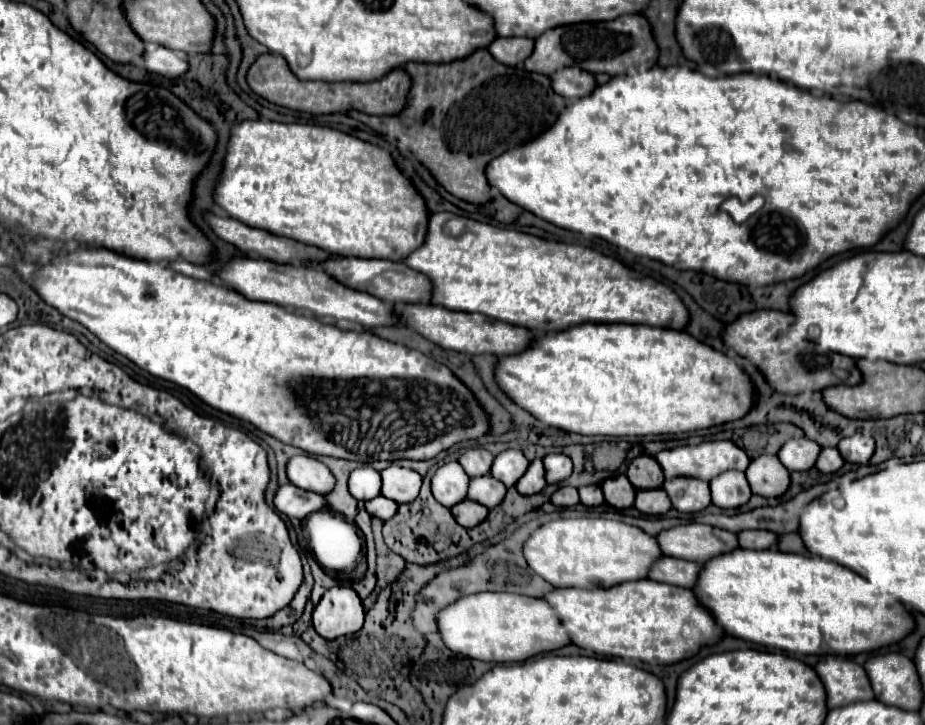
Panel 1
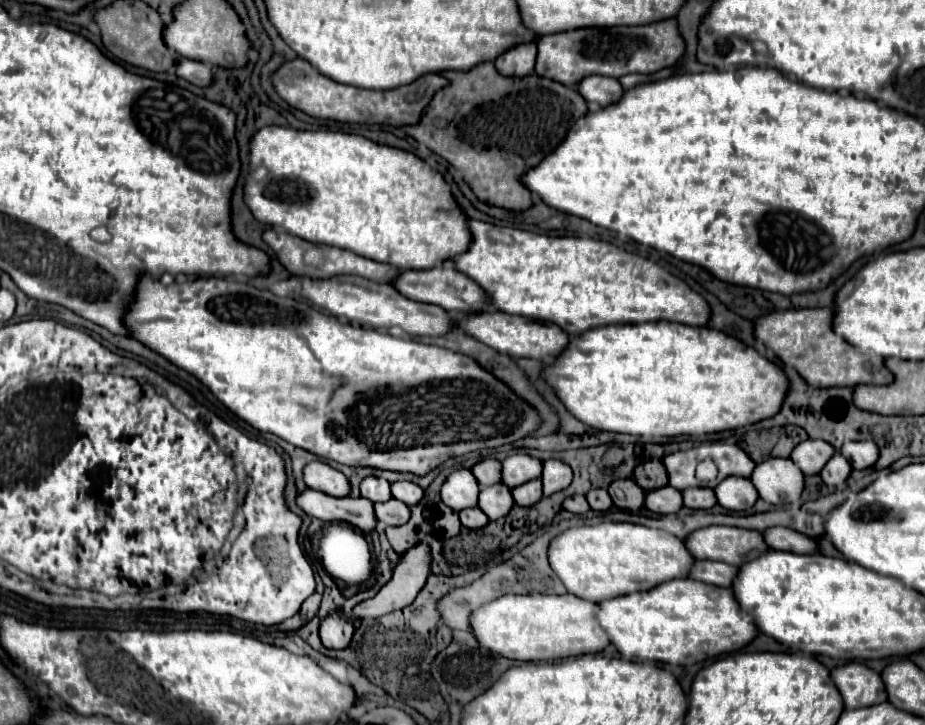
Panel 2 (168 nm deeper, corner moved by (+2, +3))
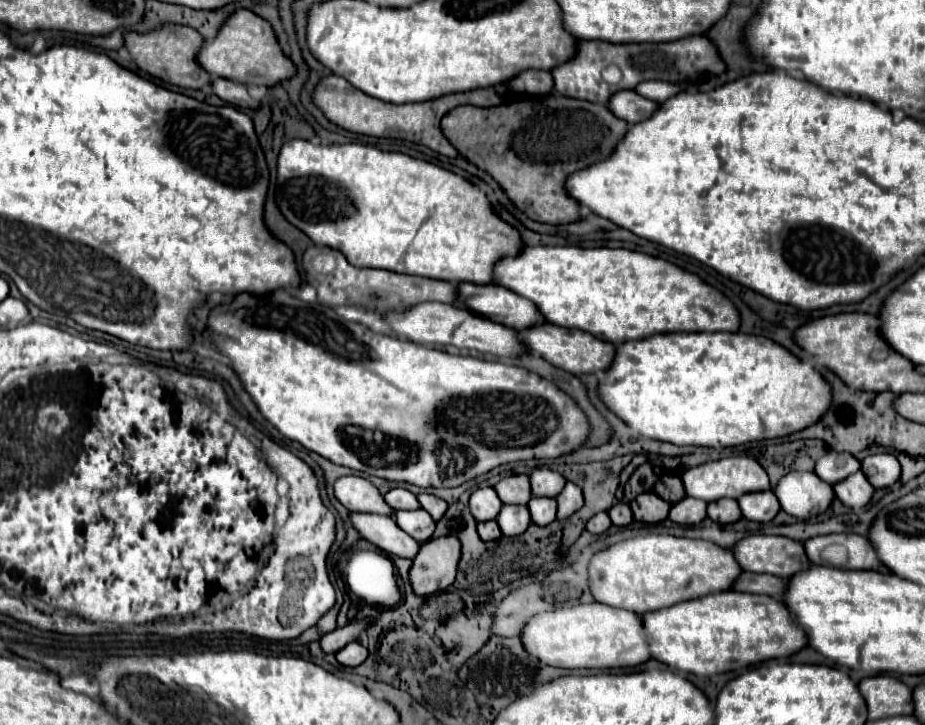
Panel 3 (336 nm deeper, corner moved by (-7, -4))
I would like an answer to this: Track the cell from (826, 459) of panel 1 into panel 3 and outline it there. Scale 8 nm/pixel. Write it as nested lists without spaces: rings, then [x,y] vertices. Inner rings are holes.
[[[859,471],[859,473],[853,473],[853,475],[847,477],[845,481],[833,485],[833,489],[835,489],[837,499],[839,499],[843,505],[851,507],[851,509],[861,509],[861,507],[865,507],[865,505],[871,501],[873,491],[875,491],[873,485],[869,485],[869,481],[865,479],[865,475],[863,475],[861,471]]]

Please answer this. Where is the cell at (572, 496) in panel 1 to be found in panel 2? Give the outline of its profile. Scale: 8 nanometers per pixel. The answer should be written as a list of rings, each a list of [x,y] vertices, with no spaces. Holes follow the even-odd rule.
[[[582,494],[568,496],[562,506],[564,506],[564,510],[570,510],[570,512],[574,512],[574,514],[584,514],[584,512],[590,510],[590,506],[588,506],[588,502],[586,502],[586,498],[584,498]]]

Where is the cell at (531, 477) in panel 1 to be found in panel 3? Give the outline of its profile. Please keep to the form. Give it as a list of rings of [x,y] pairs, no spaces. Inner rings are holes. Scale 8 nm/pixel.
[[[533,497],[527,507],[531,511],[533,523],[537,523],[541,527],[545,527],[545,525],[549,525],[549,523],[553,523],[557,519],[557,501],[555,499]]]

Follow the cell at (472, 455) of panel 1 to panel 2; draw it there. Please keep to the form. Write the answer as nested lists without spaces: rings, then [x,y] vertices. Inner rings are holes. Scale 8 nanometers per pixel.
[[[494,458],[480,460],[472,466],[472,474],[474,474],[474,478],[478,480],[480,486],[496,484],[496,482],[500,482],[500,462],[494,460]]]

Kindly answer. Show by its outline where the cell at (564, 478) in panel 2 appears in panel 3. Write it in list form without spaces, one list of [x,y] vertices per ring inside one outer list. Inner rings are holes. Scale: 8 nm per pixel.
[[[567,483],[565,489],[561,491],[561,495],[557,497],[559,503],[559,511],[557,511],[557,519],[567,519],[573,513],[577,513],[583,505],[583,493],[575,483]]]

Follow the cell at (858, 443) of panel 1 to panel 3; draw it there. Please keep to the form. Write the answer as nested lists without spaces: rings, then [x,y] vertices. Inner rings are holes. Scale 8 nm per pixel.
[[[881,453],[881,455],[871,455],[867,459],[863,459],[861,463],[861,471],[865,473],[865,477],[869,479],[869,483],[875,489],[881,487],[891,487],[893,483],[899,481],[901,477],[901,465],[899,461],[889,455],[889,453]]]

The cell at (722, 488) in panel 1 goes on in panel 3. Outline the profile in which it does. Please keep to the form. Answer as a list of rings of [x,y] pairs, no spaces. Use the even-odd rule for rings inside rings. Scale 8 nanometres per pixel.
[[[759,491],[759,493],[747,493],[739,499],[739,507],[743,511],[745,519],[757,521],[757,523],[767,523],[773,521],[775,515],[779,513],[781,505],[775,497],[773,491]]]

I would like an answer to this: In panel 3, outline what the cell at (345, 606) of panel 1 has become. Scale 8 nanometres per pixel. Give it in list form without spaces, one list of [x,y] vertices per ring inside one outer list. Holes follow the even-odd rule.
[[[353,641],[353,643],[345,645],[341,651],[337,651],[335,657],[345,667],[357,667],[367,659],[367,649],[363,645],[359,645],[357,641]]]

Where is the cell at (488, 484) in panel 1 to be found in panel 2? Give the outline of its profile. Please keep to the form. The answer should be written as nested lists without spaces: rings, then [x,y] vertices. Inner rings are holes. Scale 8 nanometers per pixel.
[[[498,482],[496,486],[486,486],[480,490],[480,496],[478,496],[478,508],[490,518],[490,520],[496,520],[496,518],[502,518],[510,512],[514,504],[514,498],[510,494],[510,488],[504,486],[502,482]]]

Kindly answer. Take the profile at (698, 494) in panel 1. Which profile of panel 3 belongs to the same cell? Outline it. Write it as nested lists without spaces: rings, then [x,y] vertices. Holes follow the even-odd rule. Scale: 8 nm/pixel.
[[[735,499],[713,501],[713,503],[709,503],[707,513],[709,513],[709,519],[713,519],[715,523],[723,523],[723,525],[735,523],[735,521],[739,521],[743,517]]]

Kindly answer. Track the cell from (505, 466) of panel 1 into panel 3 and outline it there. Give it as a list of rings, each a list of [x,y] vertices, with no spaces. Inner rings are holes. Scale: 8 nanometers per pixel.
[[[535,469],[531,473],[531,489],[535,497],[557,497],[557,493],[561,493],[561,489],[565,487],[565,477],[551,471],[551,469]]]

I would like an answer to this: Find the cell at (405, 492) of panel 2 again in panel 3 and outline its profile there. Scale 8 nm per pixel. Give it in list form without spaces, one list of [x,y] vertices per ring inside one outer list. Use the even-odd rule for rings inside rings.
[[[421,493],[421,495],[419,495],[419,503],[421,503],[421,507],[423,507],[435,521],[439,521],[439,519],[445,515],[445,509],[449,507],[443,499],[439,499],[439,497],[435,497],[435,495],[427,495],[427,493]]]

